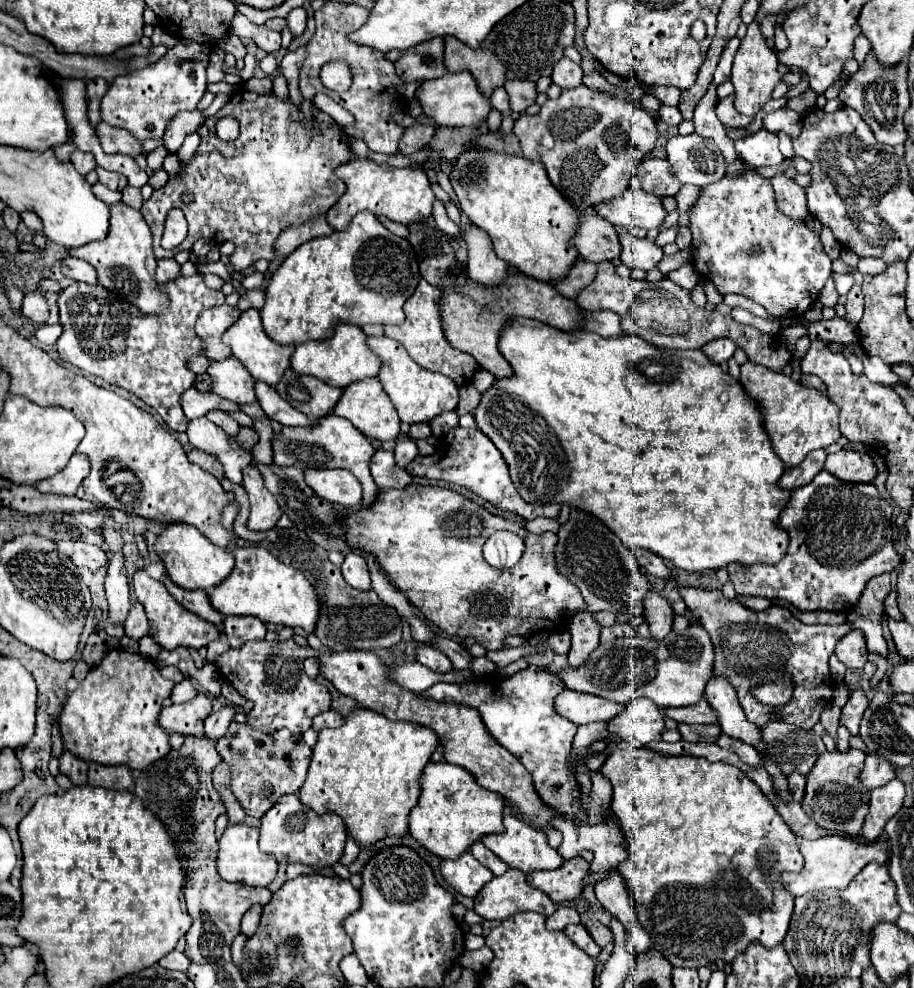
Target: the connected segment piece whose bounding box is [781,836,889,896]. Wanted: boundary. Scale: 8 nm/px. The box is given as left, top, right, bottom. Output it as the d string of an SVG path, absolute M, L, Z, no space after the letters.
M829 836L829 838L819 838L819 840L805 840L801 842L801 854L805 858L803 870L799 874L783 872L781 882L783 886L793 894L801 896L807 892L821 892L821 890L845 890L847 884L869 864L887 864L887 844L885 842L875 842L875 844L863 844L857 846L855 842L843 840L839 836Z

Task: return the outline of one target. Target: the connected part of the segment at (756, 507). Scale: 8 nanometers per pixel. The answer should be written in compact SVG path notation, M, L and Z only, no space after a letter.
M513 318L501 328L499 352L511 364L513 376L495 380L493 386L483 392L481 402L475 408L473 416L481 432L485 432L489 440L493 440L501 456L507 460L511 482L525 502L541 504L541 506L555 502L555 504L567 504L569 508L581 508L601 518L601 522L615 536L619 536L631 550L635 548L651 550L661 558L671 560L679 570L687 570L687 572L699 574L707 570L719 570L723 566L729 566L731 562L775 564L777 560L781 560L781 556L785 556L789 536L777 524L779 514L791 496L791 492L785 492L777 486L777 480L785 472L785 466L771 448L769 436L763 428L763 416L755 400L749 400L739 380L723 372L719 364L713 364L703 354L703 350L657 348L645 342L641 336L623 334L615 338L601 338L595 332L587 332L587 330L563 332L559 328L553 328L537 320Z

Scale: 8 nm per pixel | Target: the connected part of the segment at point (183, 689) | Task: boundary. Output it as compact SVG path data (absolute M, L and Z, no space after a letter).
M185 678L183 682L175 684L173 694L171 694L171 700L173 700L173 702L177 702L177 704L183 704L183 702L189 702L193 696L197 696L197 690L193 688L191 680L187 680L187 678Z

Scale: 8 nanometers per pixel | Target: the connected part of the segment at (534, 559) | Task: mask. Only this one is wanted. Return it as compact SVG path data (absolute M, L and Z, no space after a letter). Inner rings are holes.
M409 484L401 490L379 490L369 508L355 508L353 516L349 516L349 544L357 544L357 548L365 548L365 552L373 552L373 556L377 556L377 564L381 564L389 580L393 580L393 586L403 592L405 598L425 614L427 620L449 636L471 636L487 650L503 648L503 638L507 634L529 636L541 630L561 630L565 626L565 614L585 610L579 588L557 572L553 556L557 536L553 532L539 536L531 534L519 524L493 516L485 508L447 488ZM497 530L515 532L525 542L525 552L519 564L503 572L491 568L481 552L487 538Z

